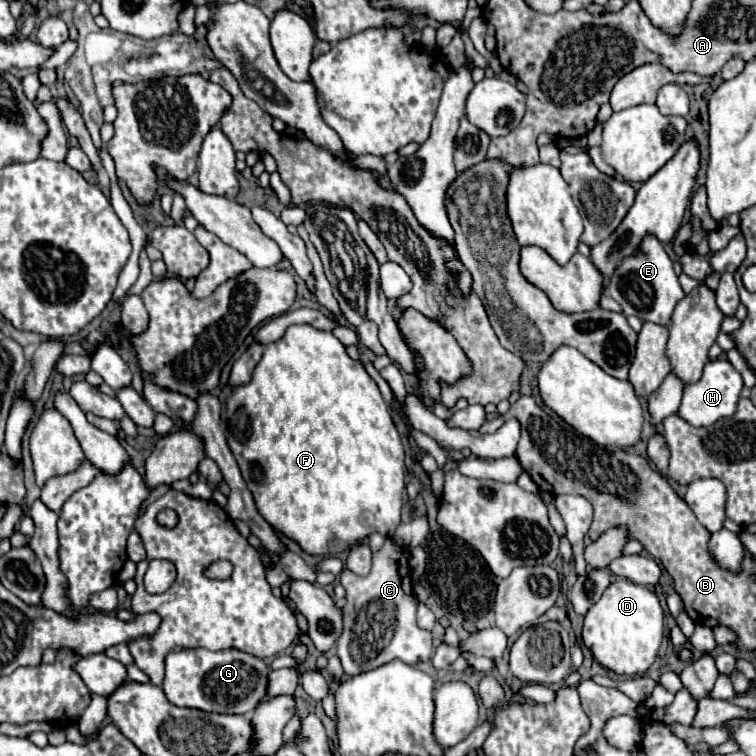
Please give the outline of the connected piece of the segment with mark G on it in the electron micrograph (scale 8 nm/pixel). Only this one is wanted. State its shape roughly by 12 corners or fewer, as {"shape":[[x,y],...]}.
{"shape":[[236,648],[172,650],[176,706],[248,714],[268,696],[264,660]]}

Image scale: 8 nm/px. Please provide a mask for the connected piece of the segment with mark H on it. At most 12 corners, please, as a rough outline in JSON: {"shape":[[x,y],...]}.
{"shape":[[710,360],[684,386],[678,416],[696,428],[732,416],[742,376]]}

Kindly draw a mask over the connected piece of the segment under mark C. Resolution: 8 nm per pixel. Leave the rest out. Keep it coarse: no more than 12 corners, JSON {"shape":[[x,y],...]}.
{"shape":[[386,538],[340,574],[346,676],[432,656],[416,626],[408,554]]}

